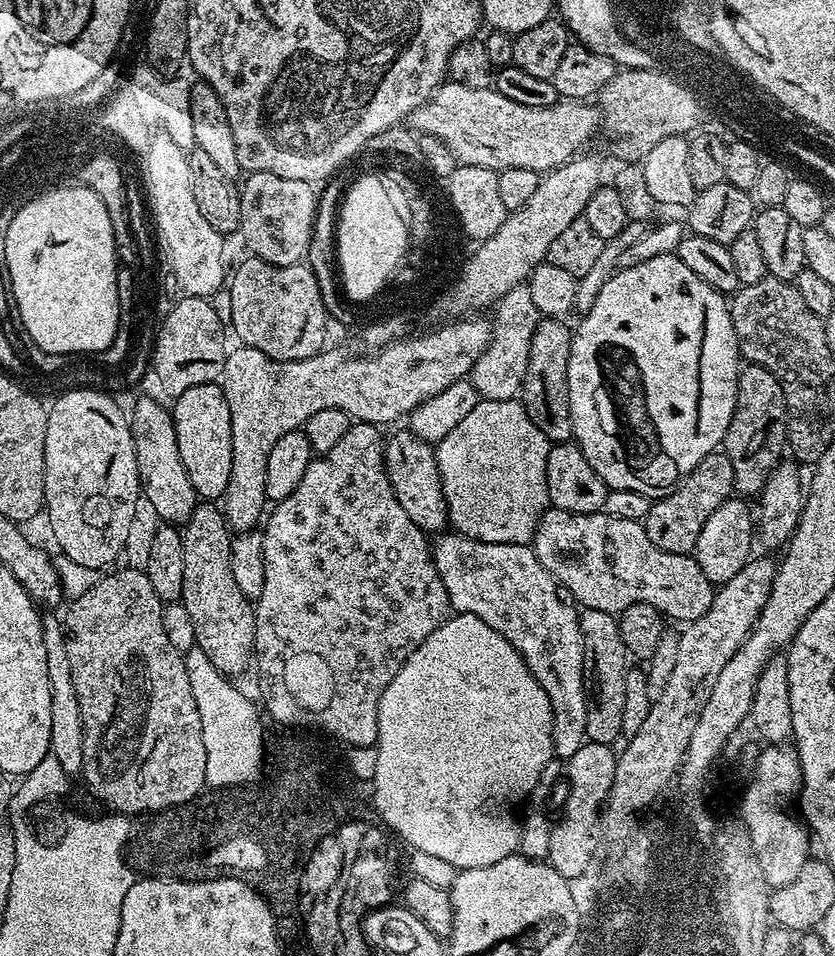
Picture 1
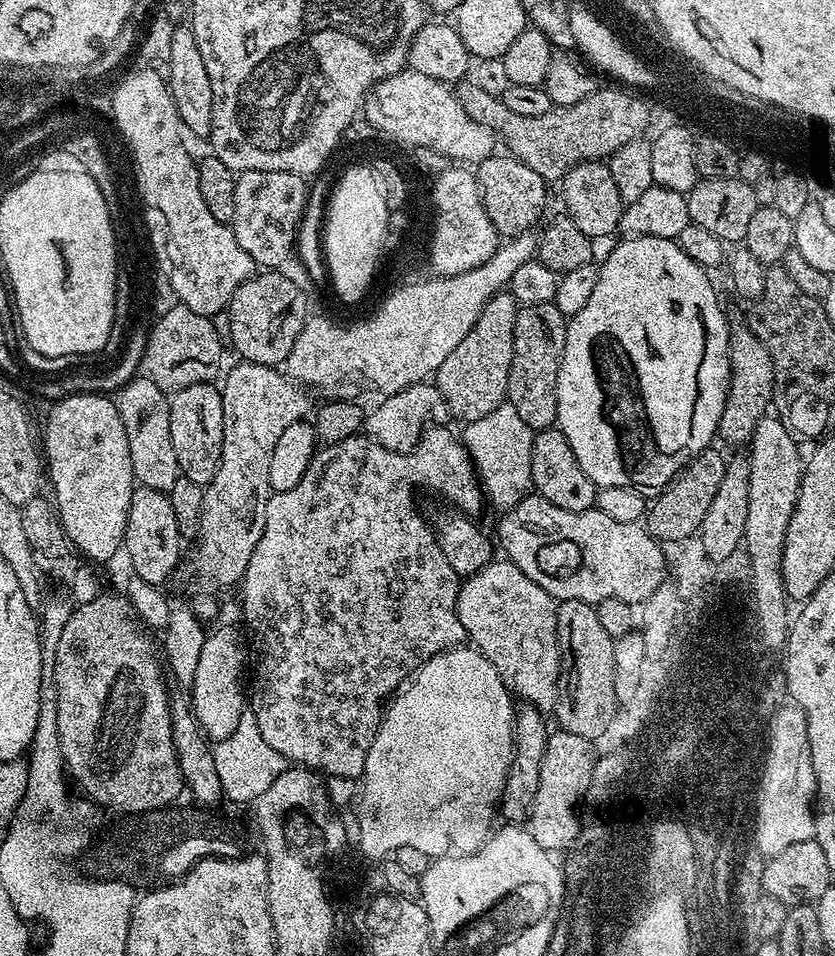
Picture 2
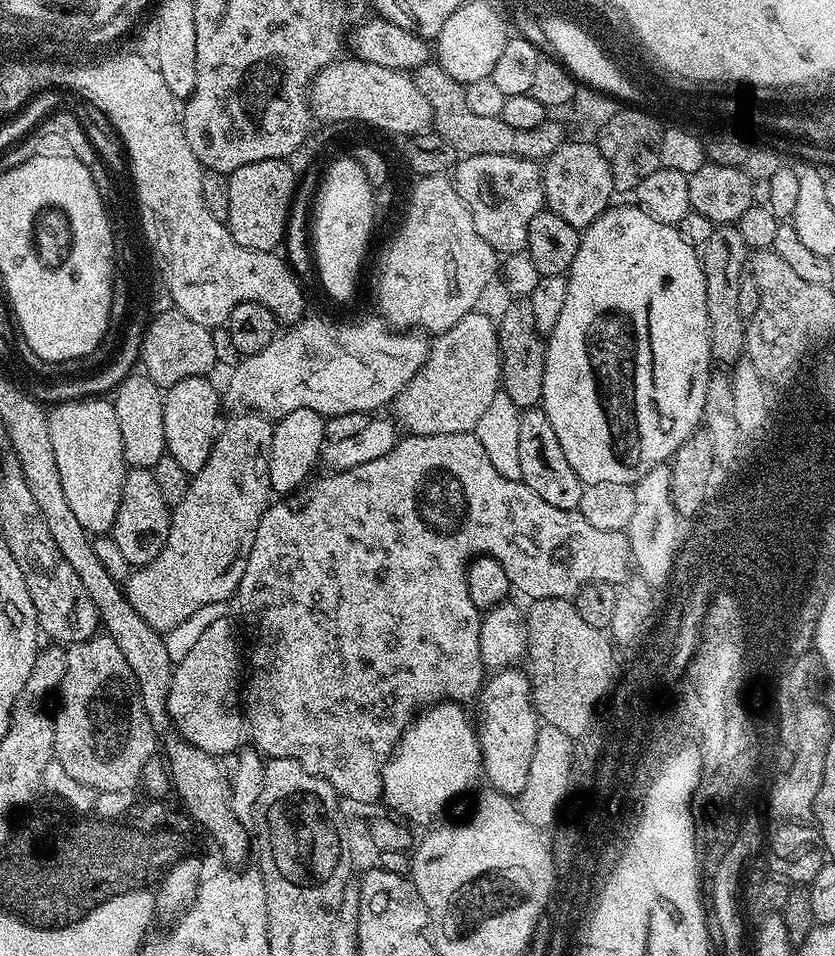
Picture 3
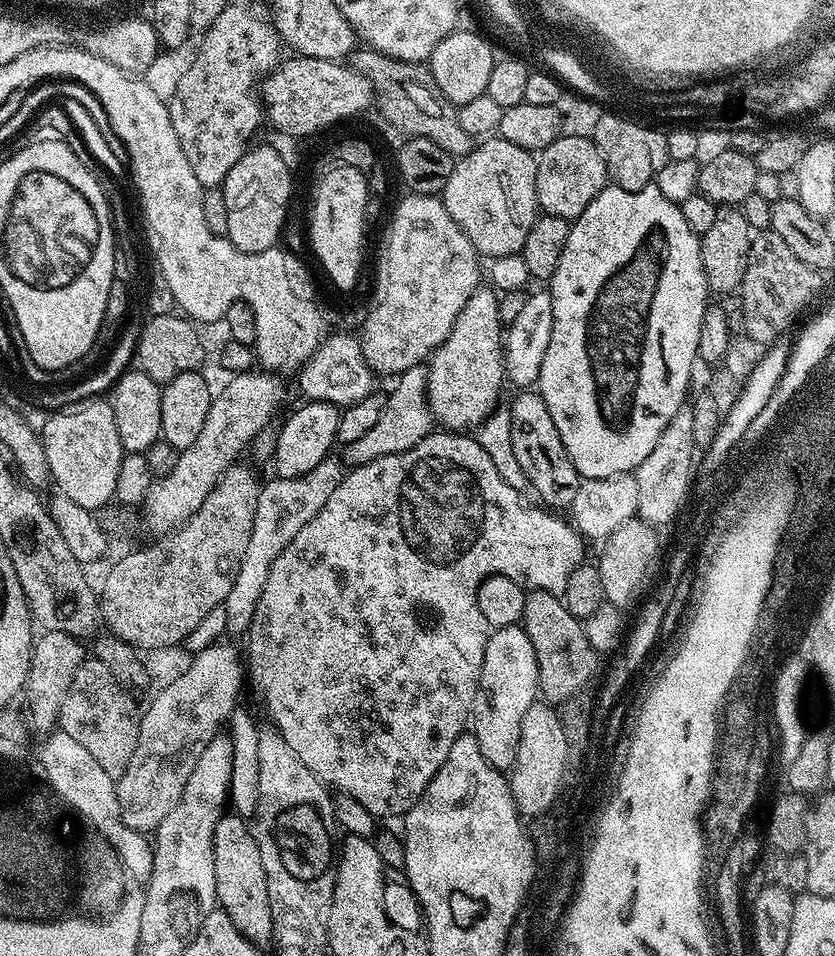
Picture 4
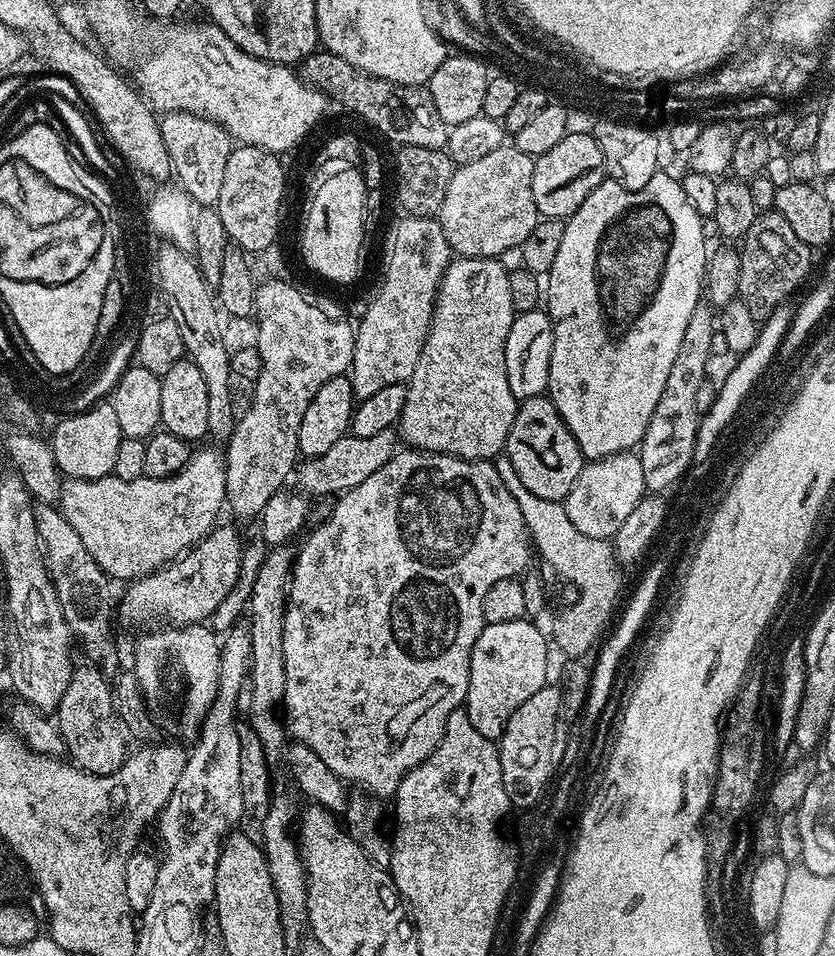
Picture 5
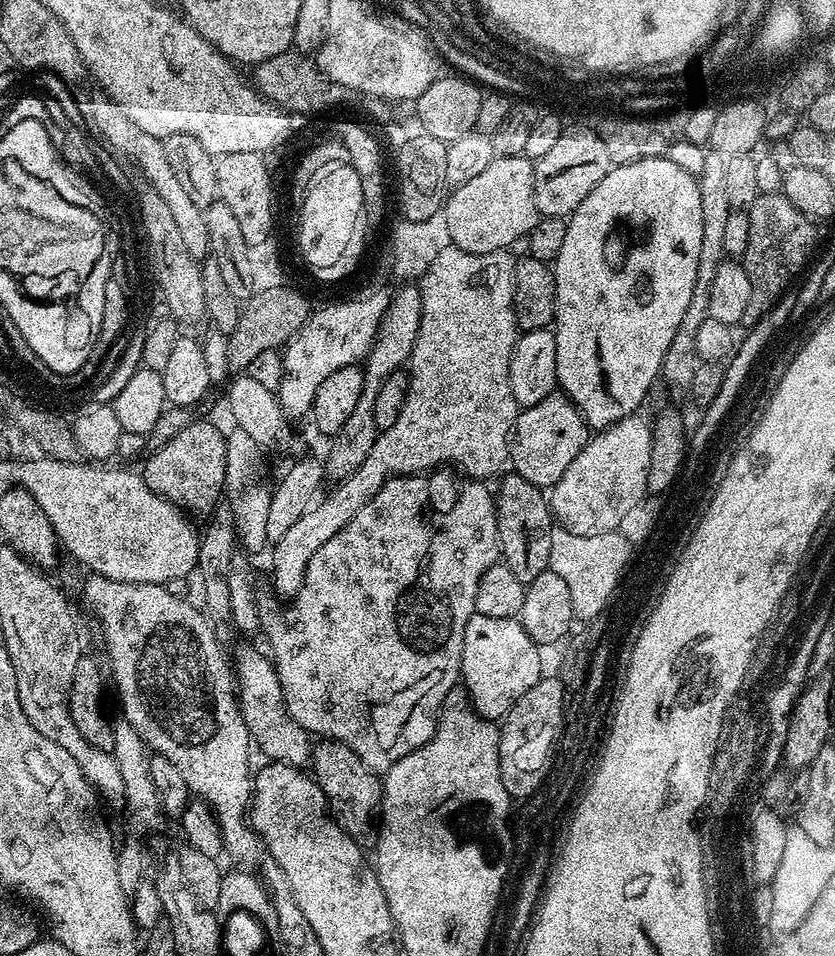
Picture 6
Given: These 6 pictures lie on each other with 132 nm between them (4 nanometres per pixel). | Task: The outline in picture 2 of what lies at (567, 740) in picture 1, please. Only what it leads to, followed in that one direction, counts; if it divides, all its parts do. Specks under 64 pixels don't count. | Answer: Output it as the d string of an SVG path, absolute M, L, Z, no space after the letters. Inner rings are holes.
M493 558L486 567L478 570L473 576L467 577L461 583L460 593L458 594L458 618L464 627L465 637L474 645L476 651L481 652L485 658L494 666L494 670L498 670L498 674L502 678L502 682L507 686L509 692L520 696L525 705L538 709L542 714L552 714L556 710L556 701L559 700L562 691L562 661L560 658L560 643L558 642L558 618L556 617L557 601L552 599L550 594L546 594L546 590L542 590L542 586L538 586L538 582L530 582L530 578L526 578L526 574L522 574L522 570L518 570L518 566L514 566L511 560L507 558Z

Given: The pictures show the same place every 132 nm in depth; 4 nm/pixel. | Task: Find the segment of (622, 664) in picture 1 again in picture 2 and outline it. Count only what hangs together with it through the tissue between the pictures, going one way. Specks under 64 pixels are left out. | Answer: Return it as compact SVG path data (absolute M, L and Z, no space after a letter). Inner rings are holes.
M577 600L559 601L556 617L558 618L558 642L560 643L560 658L562 661L562 672L566 677L566 690L561 691L559 700L556 701L555 719L560 719L559 727L570 734L578 734L578 738L596 742L600 735L607 732L612 726L615 712L614 694L614 648L616 641L606 629L602 622L598 622L598 614L595 607L586 602Z

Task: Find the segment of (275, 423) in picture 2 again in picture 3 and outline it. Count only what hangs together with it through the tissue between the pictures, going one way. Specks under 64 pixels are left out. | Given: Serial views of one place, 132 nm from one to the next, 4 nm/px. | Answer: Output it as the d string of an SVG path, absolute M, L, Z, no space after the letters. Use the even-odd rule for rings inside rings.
M240 410L237 413L237 416L229 420L227 417L223 421L210 450L210 458L206 458L206 466L191 473L186 494L182 494L182 502L171 509L170 534L166 534L166 546L162 546L162 554L158 554L154 562L139 565L123 585L130 606L161 634L181 625L203 607L219 606L223 600L231 601L235 597L236 588L242 582L242 574L250 558L250 546L254 546L254 534L258 534L258 522L273 495L270 486L273 421L251 410Z

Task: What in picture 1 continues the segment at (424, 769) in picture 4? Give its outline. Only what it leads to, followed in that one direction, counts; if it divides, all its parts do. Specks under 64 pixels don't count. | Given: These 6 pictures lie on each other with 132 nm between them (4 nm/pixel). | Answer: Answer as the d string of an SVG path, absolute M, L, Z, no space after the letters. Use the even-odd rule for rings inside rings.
M353 423L350 430L334 450L319 453L310 466L306 466L306 474L302 474L302 482L294 486L294 494L275 501L276 508L267 513L262 524L262 558L264 559L264 581L262 594L254 602L256 610L256 642L254 645L254 664L260 667L260 688L264 691L265 713L269 712L277 725L285 723L316 724L326 728L345 740L356 743L367 743L375 736L375 717L378 714L378 702L382 698L382 690L390 686L394 674L402 670L402 666L442 626L450 615L450 605L446 586L442 586L442 578L438 578L438 570L432 561L430 540L426 533L406 516L398 504L394 490L384 467L385 437L380 437L381 429L375 424ZM549 507L538 522L530 547L535 552L538 562L542 562L545 570L559 581L563 591L581 609L593 608L619 614L626 610L626 606L646 602L664 613L669 621L691 622L706 614L714 599L714 586L708 581L706 574L702 574L702 566L698 566L695 555L670 554L666 550L658 550L658 546L650 542L643 523L639 520L614 518L603 510L590 514L574 514Z

